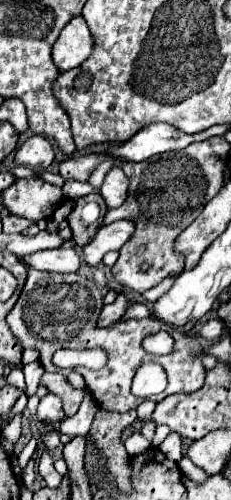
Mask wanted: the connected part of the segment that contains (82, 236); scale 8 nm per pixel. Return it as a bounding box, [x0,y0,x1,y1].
[67,195,107,247]

